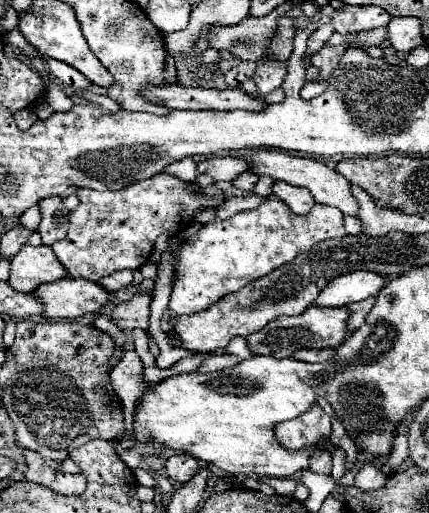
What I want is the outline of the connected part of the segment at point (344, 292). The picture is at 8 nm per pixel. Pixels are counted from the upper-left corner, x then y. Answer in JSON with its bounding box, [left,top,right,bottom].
[316,271,386,307]

